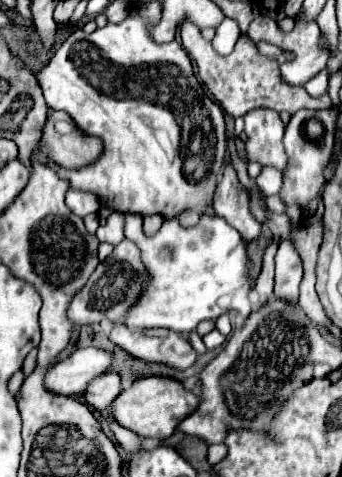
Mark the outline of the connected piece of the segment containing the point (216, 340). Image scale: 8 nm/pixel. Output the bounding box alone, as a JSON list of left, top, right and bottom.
[202,328,226,350]

